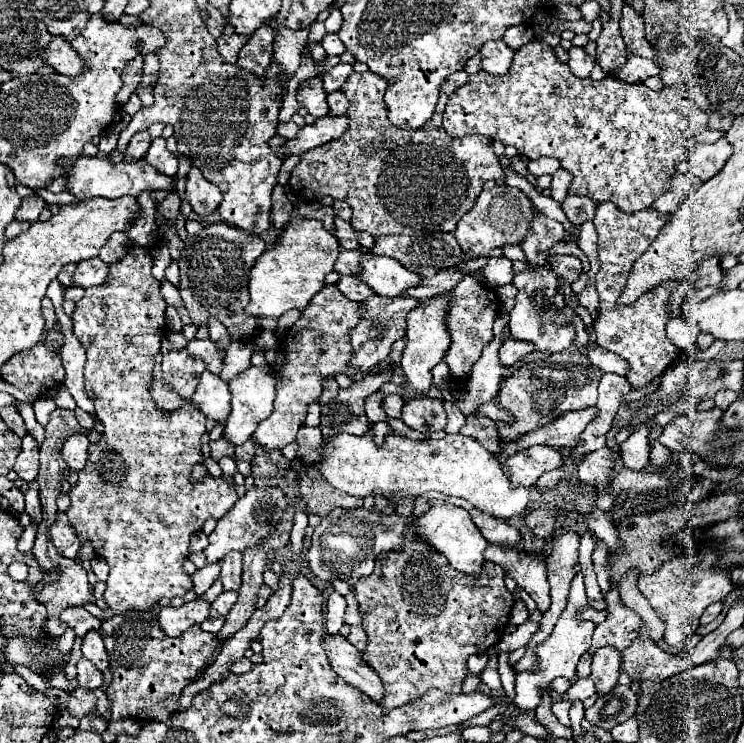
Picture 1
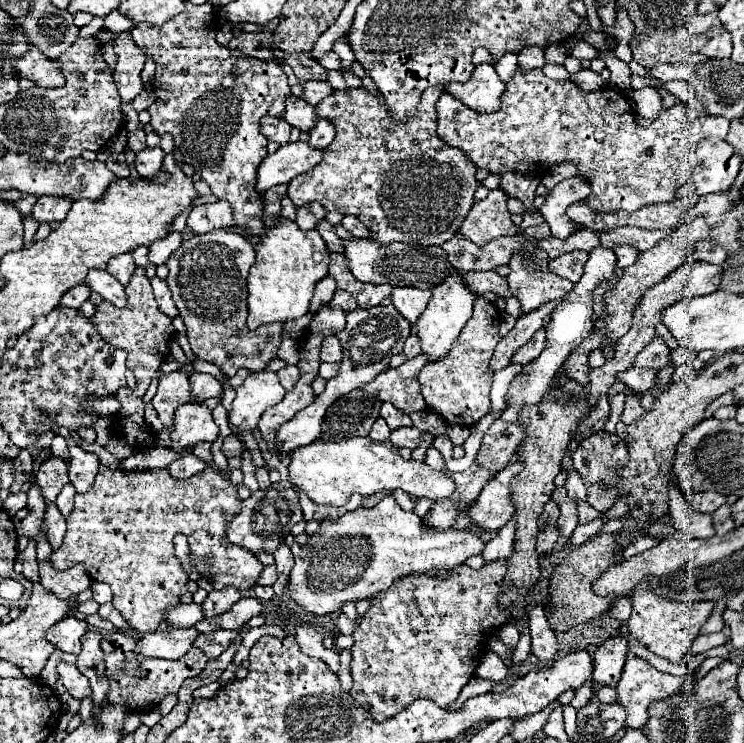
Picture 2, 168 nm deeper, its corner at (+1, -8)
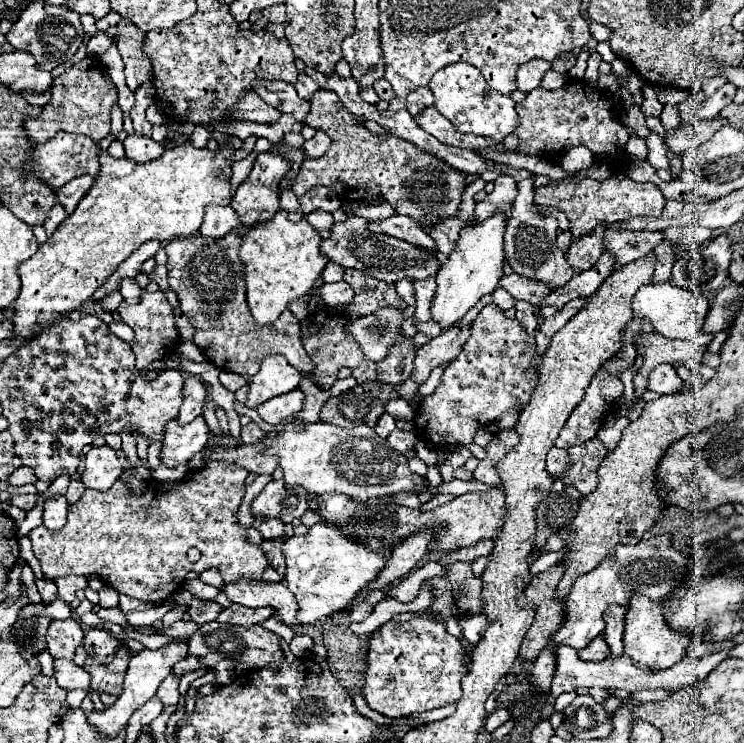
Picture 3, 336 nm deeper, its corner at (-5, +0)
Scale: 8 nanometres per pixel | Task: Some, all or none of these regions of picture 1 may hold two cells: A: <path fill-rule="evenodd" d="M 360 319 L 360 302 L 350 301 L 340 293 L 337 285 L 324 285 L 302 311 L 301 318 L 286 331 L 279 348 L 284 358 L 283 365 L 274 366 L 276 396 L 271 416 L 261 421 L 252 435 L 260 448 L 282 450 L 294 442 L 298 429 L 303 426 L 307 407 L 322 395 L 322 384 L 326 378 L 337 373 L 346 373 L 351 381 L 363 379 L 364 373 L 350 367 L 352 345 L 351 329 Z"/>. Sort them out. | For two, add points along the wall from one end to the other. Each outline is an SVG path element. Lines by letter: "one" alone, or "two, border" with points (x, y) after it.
A: one

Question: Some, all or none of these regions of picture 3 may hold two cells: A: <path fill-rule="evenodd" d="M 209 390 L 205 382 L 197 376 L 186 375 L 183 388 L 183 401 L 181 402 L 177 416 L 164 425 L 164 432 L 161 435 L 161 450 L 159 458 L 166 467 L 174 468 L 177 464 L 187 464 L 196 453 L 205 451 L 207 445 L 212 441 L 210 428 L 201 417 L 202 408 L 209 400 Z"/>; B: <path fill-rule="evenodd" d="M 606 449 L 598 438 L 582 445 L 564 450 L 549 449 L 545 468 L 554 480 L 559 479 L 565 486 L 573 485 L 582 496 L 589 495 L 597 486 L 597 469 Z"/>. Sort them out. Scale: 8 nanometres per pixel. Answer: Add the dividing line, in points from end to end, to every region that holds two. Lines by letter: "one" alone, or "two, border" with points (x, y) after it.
A: two, border (200, 416), (185, 424), (180, 424), (175, 418)
B: two, border (567, 449), (568, 467), (559, 473), (551, 474)

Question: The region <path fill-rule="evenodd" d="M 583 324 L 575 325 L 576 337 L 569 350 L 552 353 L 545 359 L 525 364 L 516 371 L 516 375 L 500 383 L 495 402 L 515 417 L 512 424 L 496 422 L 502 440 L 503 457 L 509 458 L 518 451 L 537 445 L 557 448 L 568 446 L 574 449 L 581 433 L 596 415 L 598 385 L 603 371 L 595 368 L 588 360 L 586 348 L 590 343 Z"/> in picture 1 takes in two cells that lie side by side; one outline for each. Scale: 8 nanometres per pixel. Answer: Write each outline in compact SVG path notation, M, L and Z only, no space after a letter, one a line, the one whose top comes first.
M584 323L575 325L576 337L574 344L566 352L552 353L547 358L525 364L516 371L516 375L502 380L500 391L496 395L498 407L510 411L514 415L512 424L496 422L502 440L503 457L509 458L518 453L518 439L526 433L549 425L569 411L578 411L596 406L598 401L598 385L603 371L595 368L588 360L586 348L589 336Z
M596 406L578 411L569 411L554 419L549 425L526 433L518 439L518 451L537 445L555 446L557 448L575 448L579 443L581 433L596 415Z

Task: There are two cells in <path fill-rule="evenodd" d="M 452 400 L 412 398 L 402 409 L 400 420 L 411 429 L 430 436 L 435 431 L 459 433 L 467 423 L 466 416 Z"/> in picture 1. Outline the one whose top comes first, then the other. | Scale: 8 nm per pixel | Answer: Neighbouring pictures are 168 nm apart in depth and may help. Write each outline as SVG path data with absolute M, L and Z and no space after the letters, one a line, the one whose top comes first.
M412 398L402 409L400 420L411 429L430 436L447 426L444 400L436 398Z
M444 400L443 404L446 412L445 414L447 415L447 426L444 430L448 435L457 435L457 433L461 431L461 428L465 426L465 423L467 423L467 417L458 408L459 406L456 405L456 402L453 402L452 400Z

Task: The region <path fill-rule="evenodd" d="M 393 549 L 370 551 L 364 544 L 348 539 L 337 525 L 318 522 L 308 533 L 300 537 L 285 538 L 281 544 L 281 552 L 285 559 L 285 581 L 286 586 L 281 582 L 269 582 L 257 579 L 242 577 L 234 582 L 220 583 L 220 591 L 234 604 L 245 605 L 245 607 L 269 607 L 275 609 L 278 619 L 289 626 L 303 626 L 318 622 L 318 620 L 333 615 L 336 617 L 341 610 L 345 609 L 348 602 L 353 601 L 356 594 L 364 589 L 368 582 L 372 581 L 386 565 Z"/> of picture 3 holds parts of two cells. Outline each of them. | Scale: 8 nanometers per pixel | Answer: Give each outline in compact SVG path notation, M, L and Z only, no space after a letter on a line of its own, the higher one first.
M318 522L305 535L285 538L281 552L285 559L286 588L297 601L295 626L313 624L327 615L336 617L380 573L392 551L370 551L364 544L348 539L337 525L324 522Z
M242 577L234 582L220 583L220 591L234 604L245 607L275 609L278 619L295 626L297 601L281 582L269 582Z

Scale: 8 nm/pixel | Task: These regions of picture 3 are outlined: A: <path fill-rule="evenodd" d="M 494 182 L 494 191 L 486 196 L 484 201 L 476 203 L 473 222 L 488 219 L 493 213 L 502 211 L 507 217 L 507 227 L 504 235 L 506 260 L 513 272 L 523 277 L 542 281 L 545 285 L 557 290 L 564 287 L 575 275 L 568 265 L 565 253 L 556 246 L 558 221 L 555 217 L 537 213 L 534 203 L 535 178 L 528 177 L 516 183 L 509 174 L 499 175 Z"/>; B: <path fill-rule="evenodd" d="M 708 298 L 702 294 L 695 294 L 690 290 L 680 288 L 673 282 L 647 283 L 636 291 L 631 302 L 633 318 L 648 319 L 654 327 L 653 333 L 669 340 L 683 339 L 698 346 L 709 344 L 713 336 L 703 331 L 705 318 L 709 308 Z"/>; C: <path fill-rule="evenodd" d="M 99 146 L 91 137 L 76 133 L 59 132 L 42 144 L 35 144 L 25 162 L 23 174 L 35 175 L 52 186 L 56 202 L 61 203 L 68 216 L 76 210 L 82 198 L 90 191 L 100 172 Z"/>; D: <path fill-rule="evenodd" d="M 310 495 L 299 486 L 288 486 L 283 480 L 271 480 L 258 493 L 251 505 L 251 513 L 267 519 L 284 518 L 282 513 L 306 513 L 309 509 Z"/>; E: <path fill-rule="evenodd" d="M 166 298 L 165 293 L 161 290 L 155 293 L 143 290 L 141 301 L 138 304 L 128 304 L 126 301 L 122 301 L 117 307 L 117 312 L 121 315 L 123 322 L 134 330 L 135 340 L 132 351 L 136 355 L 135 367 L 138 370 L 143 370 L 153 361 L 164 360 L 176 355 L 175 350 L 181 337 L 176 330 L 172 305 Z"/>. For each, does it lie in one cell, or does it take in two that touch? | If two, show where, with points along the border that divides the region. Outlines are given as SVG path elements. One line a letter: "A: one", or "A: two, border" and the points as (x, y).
A: two, border (517, 183), (516, 193), (508, 218)
B: one
C: two, border (94, 178), (88, 174), (76, 176), (55, 190)
D: one
E: one

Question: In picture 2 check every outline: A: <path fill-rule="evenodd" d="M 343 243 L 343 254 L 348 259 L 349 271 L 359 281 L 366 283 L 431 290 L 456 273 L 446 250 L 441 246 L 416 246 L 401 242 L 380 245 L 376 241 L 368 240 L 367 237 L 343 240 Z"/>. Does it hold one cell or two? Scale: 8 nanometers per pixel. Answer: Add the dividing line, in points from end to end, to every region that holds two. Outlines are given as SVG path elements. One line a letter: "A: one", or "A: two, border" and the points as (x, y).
A: one

